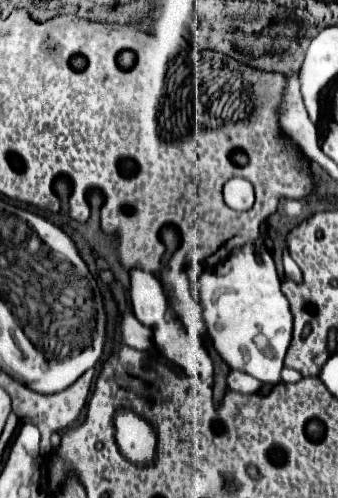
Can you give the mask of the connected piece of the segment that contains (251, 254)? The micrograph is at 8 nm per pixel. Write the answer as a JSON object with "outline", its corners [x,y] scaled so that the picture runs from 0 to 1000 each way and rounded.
{"outline":[[[719,494],[695,502],[654,542],[672,582],[589,582],[618,679],[654,719],[701,743],[719,743],[784,771],[831,763],[837,719],[867,667],[867,635],[849,598],[831,586],[796,502],[766,494]]]}

